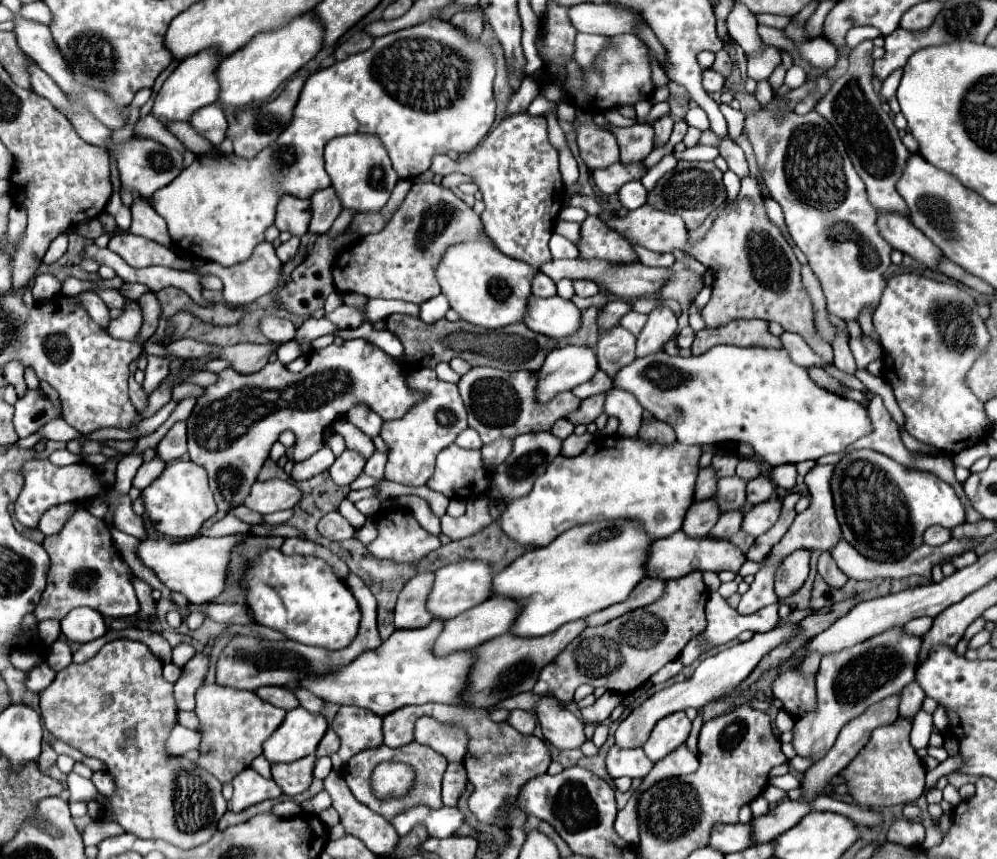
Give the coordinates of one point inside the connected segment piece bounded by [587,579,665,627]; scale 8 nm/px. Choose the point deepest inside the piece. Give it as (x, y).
(648, 590)

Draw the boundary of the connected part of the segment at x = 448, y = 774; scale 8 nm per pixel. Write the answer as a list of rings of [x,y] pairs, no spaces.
[[[449,763],[443,775],[443,803],[447,807],[455,807],[465,787],[467,787],[467,771],[463,763]]]

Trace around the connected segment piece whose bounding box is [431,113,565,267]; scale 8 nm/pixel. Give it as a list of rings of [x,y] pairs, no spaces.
[[[527,113],[511,115],[503,119],[467,157],[461,157],[459,161],[449,161],[447,155],[437,155],[433,159],[431,169],[435,171],[437,177],[445,177],[449,175],[449,171],[459,171],[469,175],[477,183],[485,203],[481,221],[483,221],[485,233],[491,237],[491,241],[497,245],[499,251],[503,251],[505,255],[513,259],[525,261],[533,267],[539,267],[541,263],[551,259],[547,243],[551,237],[551,229],[557,221],[557,213],[563,207],[565,185],[559,173],[559,151],[549,143],[545,117],[531,117]]]

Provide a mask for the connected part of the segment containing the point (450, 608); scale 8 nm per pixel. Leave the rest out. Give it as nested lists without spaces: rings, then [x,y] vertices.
[[[457,561],[447,567],[441,567],[435,573],[435,581],[431,587],[431,593],[427,597],[427,611],[433,615],[433,619],[451,619],[459,613],[479,605],[489,597],[489,579],[491,579],[491,567],[489,563],[481,561]]]

